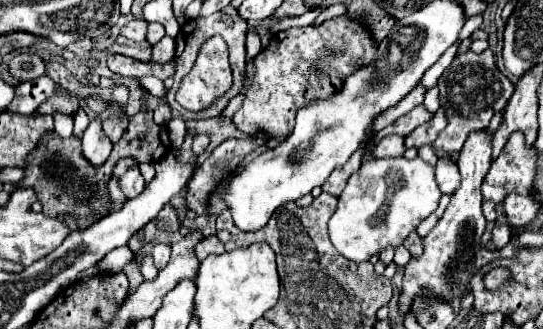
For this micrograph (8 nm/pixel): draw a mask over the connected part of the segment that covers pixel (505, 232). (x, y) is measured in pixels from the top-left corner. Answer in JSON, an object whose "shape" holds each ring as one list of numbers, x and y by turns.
{"shape":[[499,216,495,222,497,224,493,228,493,244,495,244,497,250,501,250,511,240,511,226,509,226,509,222,503,216]]}

